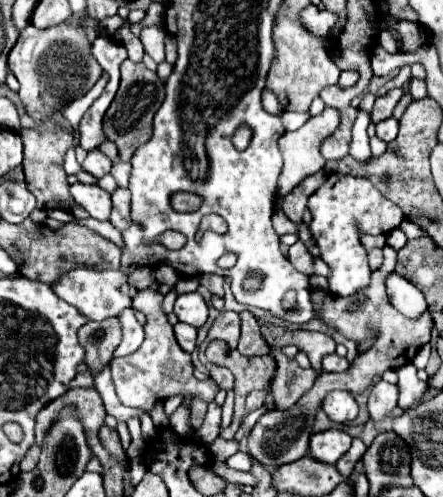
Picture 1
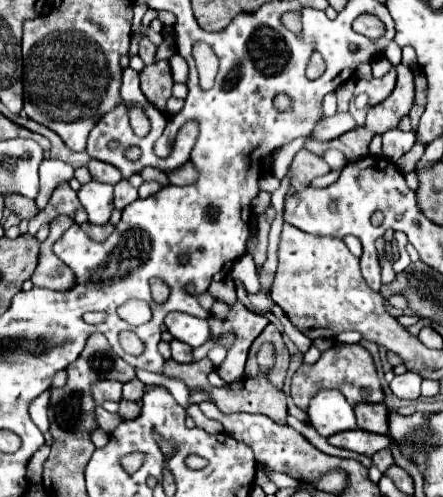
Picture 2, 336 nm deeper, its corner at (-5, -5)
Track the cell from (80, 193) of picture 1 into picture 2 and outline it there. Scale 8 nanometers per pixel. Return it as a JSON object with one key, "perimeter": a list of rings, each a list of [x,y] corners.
{"perimeter":[[[89,181],[81,185],[77,191],[81,205],[89,213],[89,223],[93,225],[105,225],[113,213],[113,187],[99,183],[99,181]]]}

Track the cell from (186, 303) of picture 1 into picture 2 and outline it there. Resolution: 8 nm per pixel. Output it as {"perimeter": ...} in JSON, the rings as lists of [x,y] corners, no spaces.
{"perimeter":[[[169,313],[165,317],[165,325],[175,339],[179,339],[191,347],[199,347],[211,337],[207,319],[191,317],[187,313]]]}

